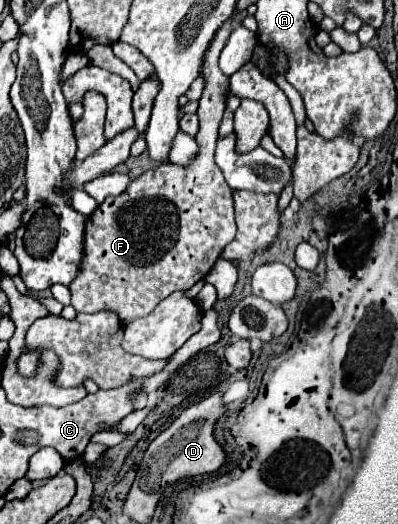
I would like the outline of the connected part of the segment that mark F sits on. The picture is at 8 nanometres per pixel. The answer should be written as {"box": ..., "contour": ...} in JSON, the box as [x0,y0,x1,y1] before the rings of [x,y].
{"box":[71,27,235,325],"contour":[[[221,27],[215,35],[211,47],[207,49],[205,63],[201,75],[205,77],[205,89],[199,101],[199,133],[195,141],[199,145],[197,157],[187,165],[163,163],[151,171],[145,171],[141,177],[133,179],[125,193],[117,197],[107,197],[95,213],[87,217],[85,223],[85,243],[83,243],[83,259],[75,281],[71,281],[71,305],[77,313],[97,313],[103,309],[113,309],[121,323],[127,325],[137,317],[149,315],[159,301],[169,297],[173,291],[187,291],[197,281],[205,279],[209,269],[219,259],[223,247],[235,237],[235,217],[233,217],[233,189],[225,183],[223,173],[213,161],[217,129],[221,123],[221,115],[225,111],[225,85],[229,85],[229,77],[225,77],[219,69],[219,54],[225,46],[231,29]]]}

